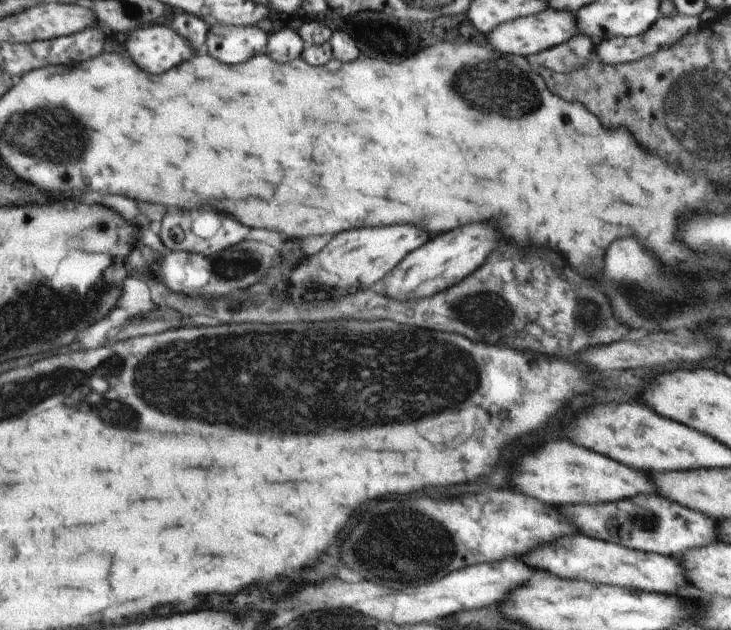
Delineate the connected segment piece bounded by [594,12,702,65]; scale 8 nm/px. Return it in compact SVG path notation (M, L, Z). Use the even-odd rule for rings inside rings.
M675 15L660 17L648 30L633 37L614 37L595 46L596 56L609 65L637 61L671 47L688 33L695 33L702 25L699 17Z

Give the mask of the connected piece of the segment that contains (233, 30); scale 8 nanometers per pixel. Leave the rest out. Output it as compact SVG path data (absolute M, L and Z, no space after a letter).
M215 24L209 27L202 52L208 50L220 62L238 64L266 52L268 35L253 25Z

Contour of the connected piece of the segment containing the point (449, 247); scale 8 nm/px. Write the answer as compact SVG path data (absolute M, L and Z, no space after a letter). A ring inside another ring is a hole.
M468 224L460 230L452 230L446 234L438 234L430 242L426 242L422 248L414 250L412 254L404 257L396 270L391 270L384 280L384 294L394 300L416 300L432 296L440 290L446 290L448 286L461 282L476 268L482 266L486 256L492 252L492 248L498 244L500 234L496 228L486 224Z

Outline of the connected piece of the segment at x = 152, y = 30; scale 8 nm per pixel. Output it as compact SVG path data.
M148 25L127 34L126 52L142 70L162 74L180 62L194 58L191 44L171 27Z

